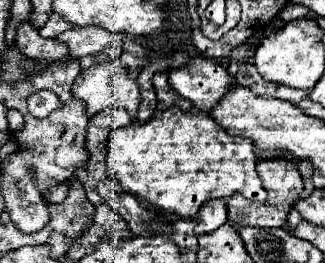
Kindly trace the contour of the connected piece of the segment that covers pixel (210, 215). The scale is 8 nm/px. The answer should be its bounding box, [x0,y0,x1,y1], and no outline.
[194,200,226,236]

